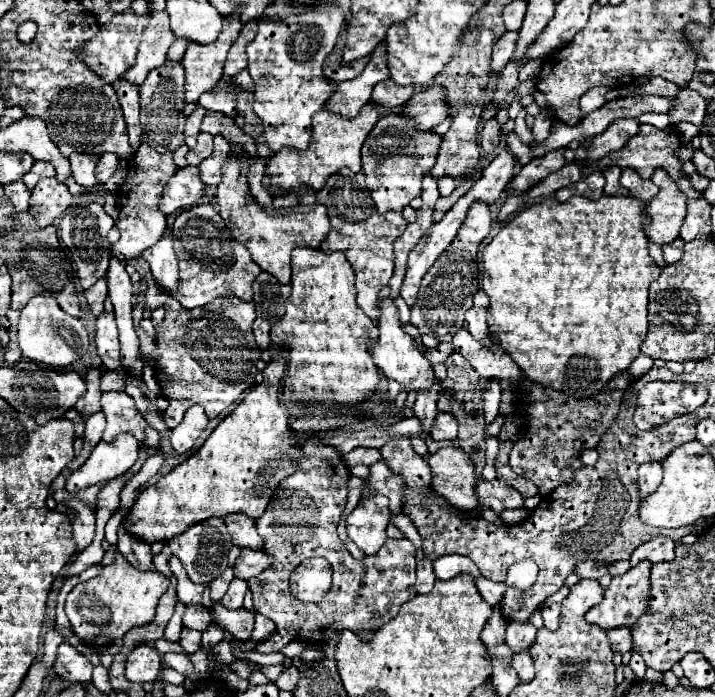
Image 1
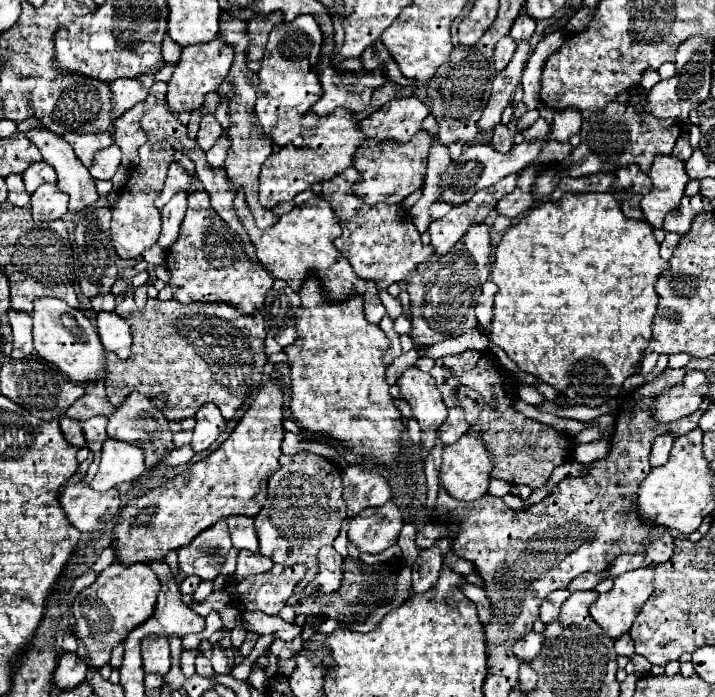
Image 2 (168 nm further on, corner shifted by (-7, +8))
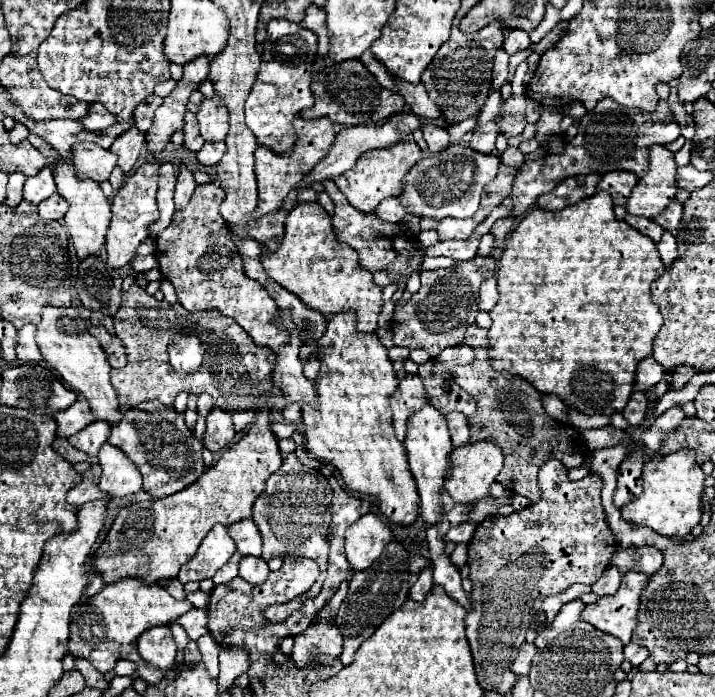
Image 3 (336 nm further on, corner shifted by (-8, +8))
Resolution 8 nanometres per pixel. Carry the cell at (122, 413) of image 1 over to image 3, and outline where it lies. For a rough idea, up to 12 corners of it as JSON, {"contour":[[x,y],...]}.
{"contour":[[136,406],[108,442],[140,468],[152,498],[204,472],[202,440],[170,406]]}

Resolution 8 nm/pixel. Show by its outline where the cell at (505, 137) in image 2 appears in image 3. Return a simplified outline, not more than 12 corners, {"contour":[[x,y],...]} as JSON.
{"contour":[[508,146],[500,154],[502,164],[518,170],[524,164],[524,154]]}

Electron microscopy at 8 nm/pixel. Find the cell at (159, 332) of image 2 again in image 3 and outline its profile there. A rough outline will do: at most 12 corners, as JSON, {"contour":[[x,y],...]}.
{"contour":[[132,284],[114,330],[122,406],[272,390],[276,354],[218,310]]}

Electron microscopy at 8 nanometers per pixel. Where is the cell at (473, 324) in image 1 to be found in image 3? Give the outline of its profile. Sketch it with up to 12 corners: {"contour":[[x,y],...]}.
{"contour":[[496,278],[480,288],[478,308],[490,312],[498,302]]}

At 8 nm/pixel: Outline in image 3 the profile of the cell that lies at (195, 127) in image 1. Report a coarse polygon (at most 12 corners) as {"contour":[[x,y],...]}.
{"contour":[[186,112],[184,146],[198,152],[204,140],[196,124],[196,114]]}

